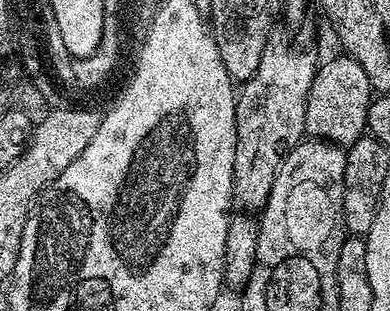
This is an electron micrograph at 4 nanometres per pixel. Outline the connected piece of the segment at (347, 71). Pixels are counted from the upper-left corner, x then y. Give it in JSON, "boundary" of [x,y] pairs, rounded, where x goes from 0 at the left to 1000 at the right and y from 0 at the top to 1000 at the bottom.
{"boundary":[[[867,170],[859,190],[818,212],[805,235],[800,286],[790,286],[790,338],[779,350],[785,434],[800,447],[826,447],[872,476],[892,476],[928,434],[941,431],[944,338],[954,315],[954,283],[944,235],[923,196],[900,177]]]}

